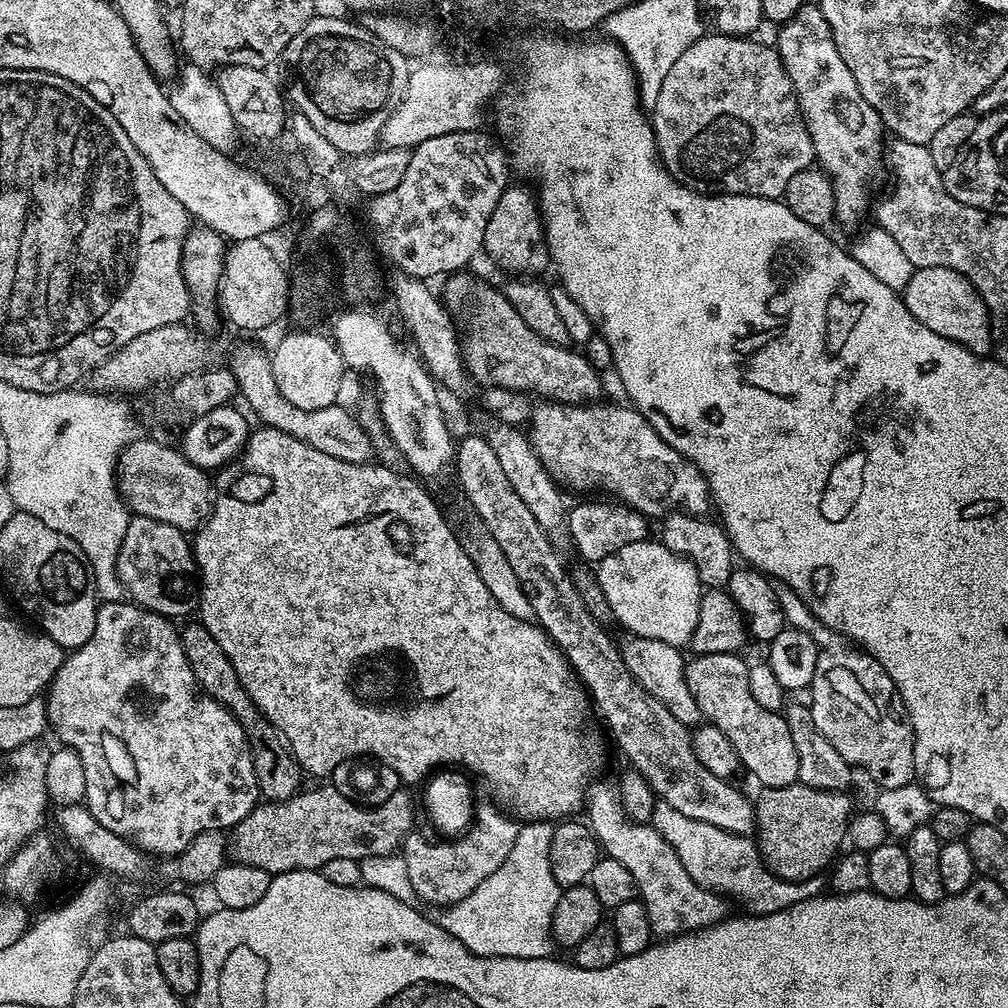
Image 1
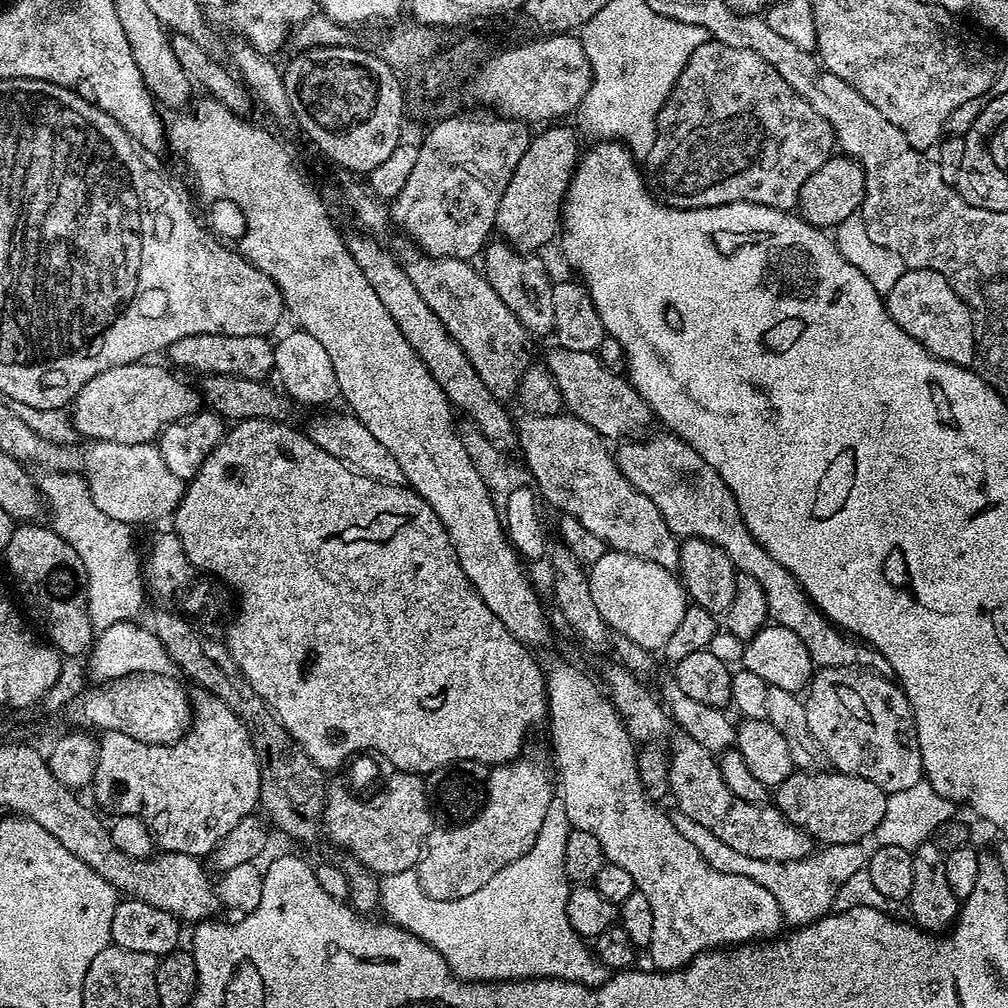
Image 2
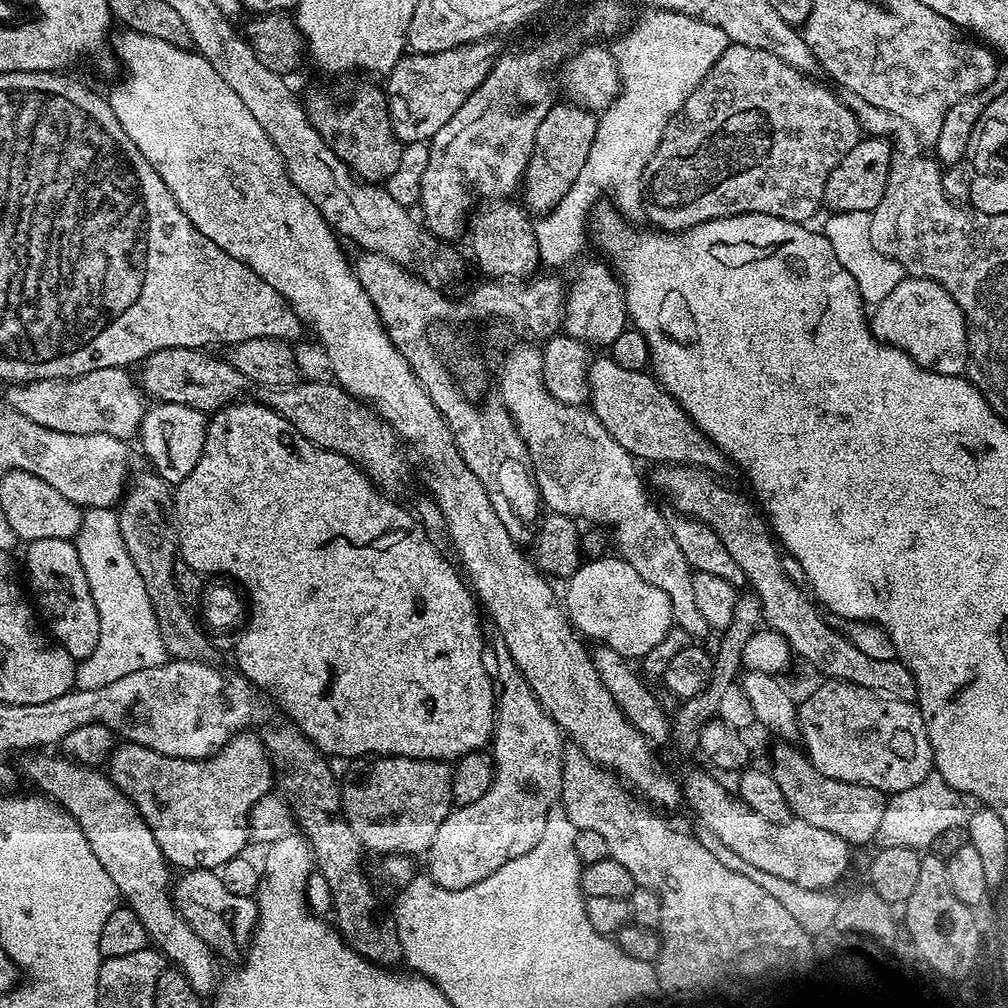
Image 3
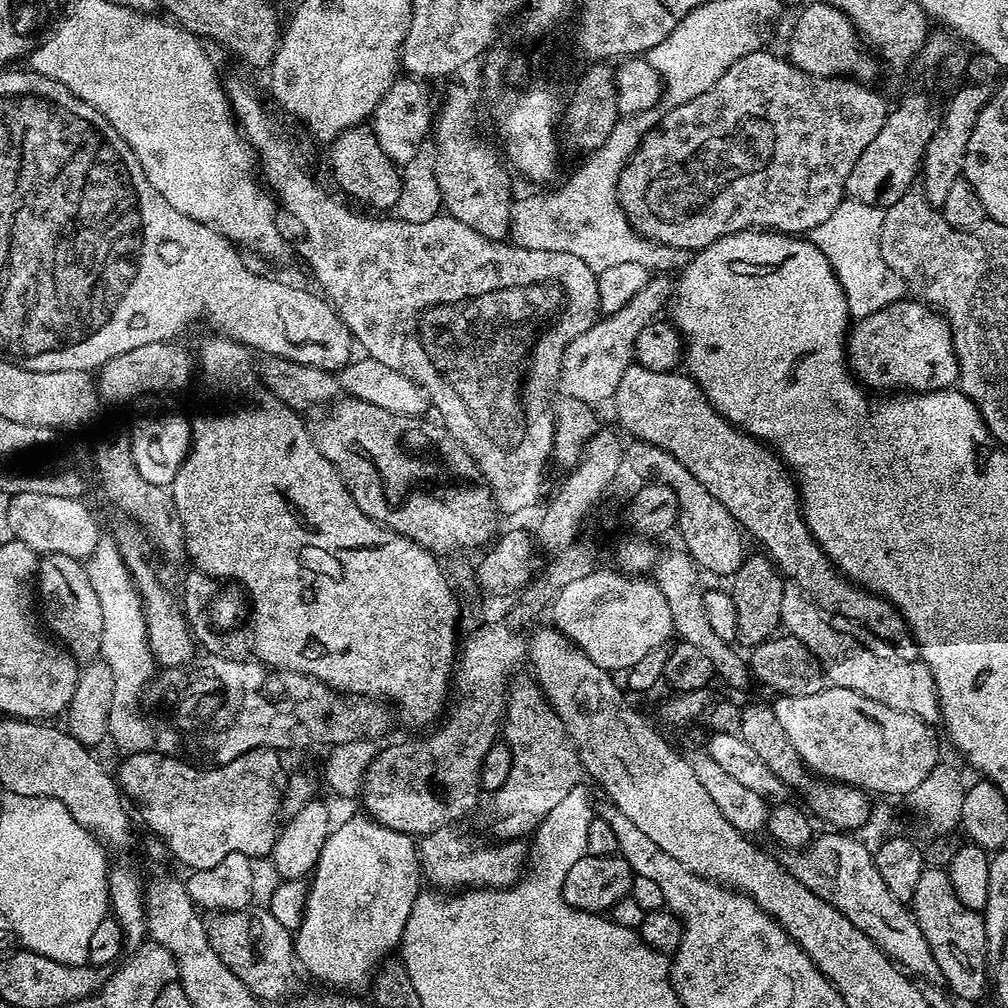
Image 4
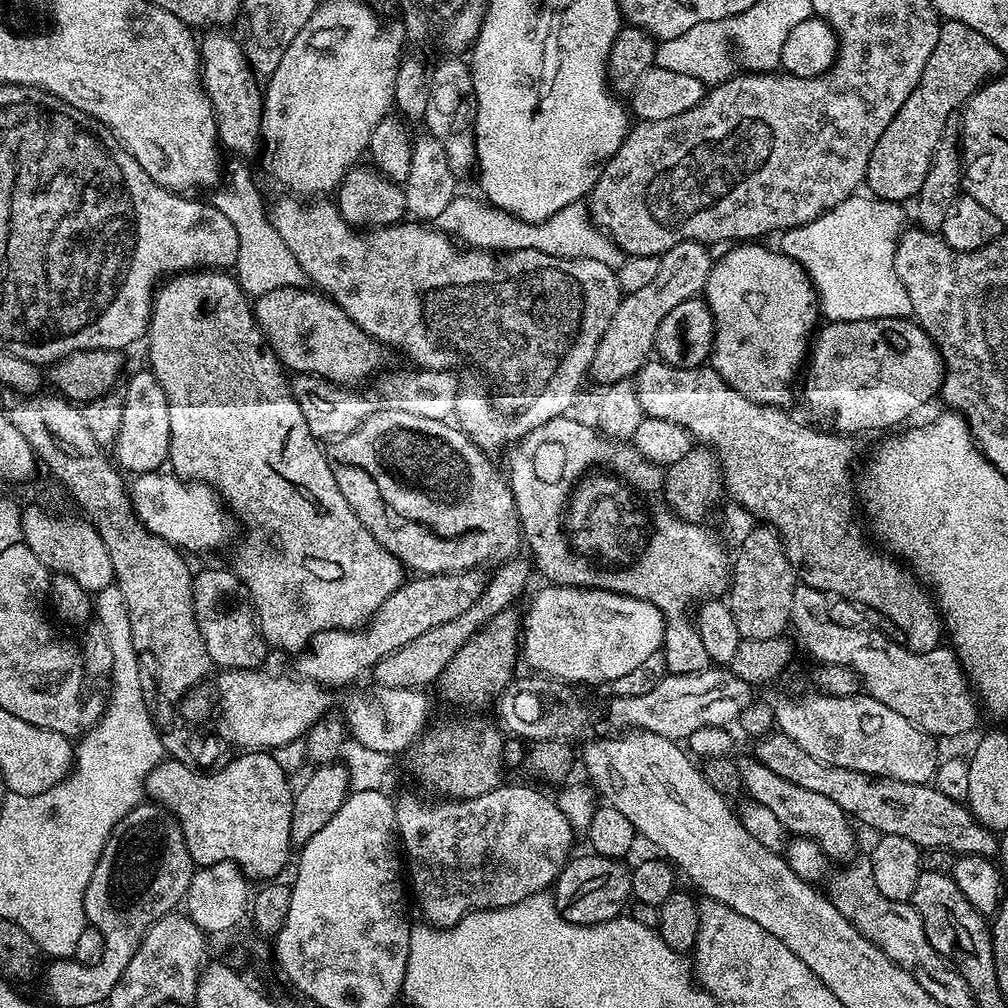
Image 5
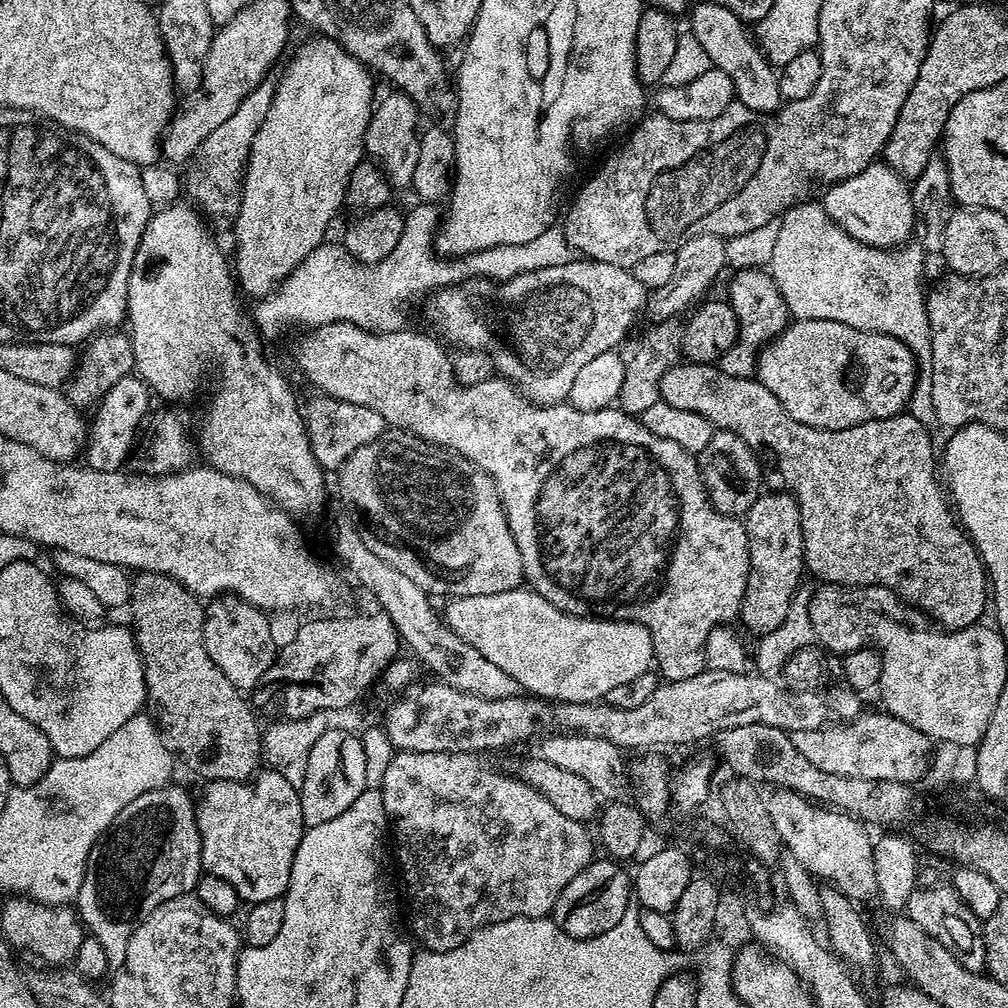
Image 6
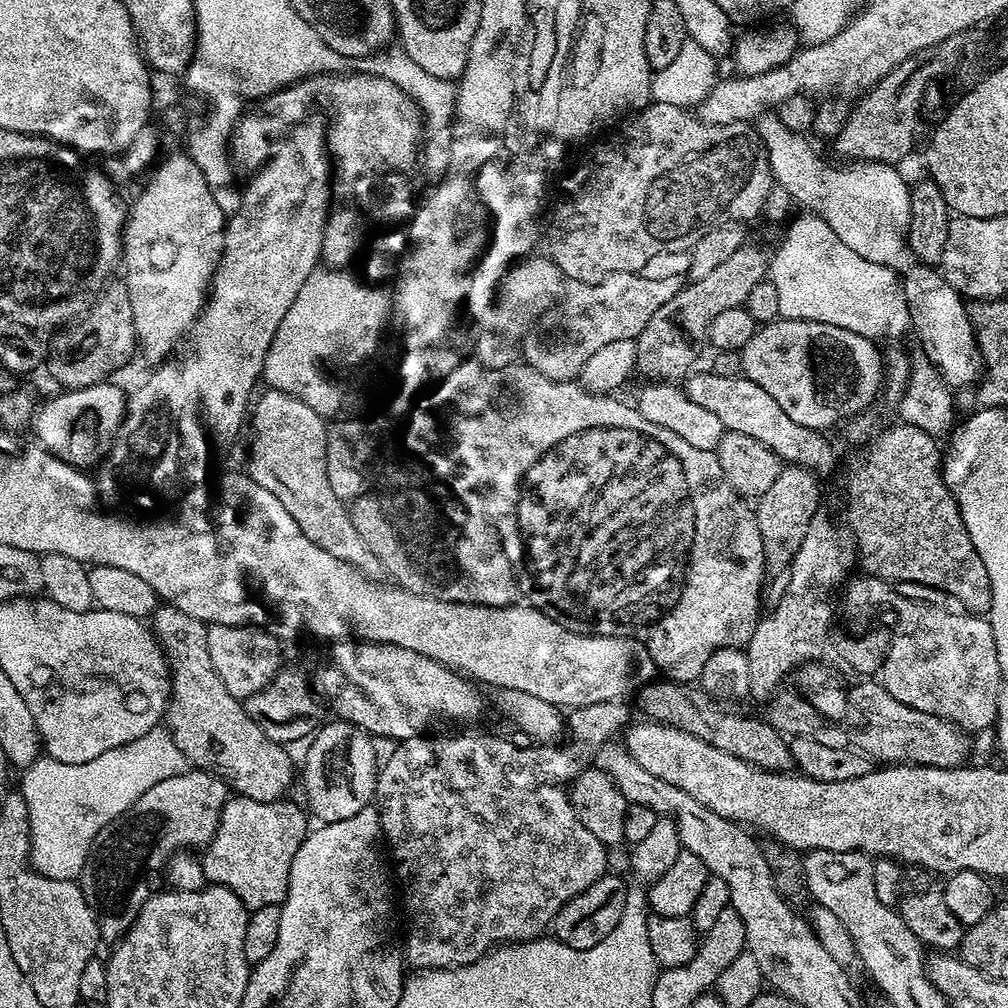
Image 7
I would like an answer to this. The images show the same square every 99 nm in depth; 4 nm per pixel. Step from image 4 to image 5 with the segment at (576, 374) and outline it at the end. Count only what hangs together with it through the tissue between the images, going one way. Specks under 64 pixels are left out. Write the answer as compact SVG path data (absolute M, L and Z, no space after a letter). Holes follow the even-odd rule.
M687 240L674 246L660 257L660 269L654 282L642 286L642 290L627 293L621 299L614 318L610 318L610 326L606 326L606 334L600 339L590 367L591 375L596 375L600 386L635 377L640 368L649 363L654 352L654 334L658 334L662 318L666 318L674 306L695 300L703 293L714 263L714 256L708 252L711 251L696 240Z

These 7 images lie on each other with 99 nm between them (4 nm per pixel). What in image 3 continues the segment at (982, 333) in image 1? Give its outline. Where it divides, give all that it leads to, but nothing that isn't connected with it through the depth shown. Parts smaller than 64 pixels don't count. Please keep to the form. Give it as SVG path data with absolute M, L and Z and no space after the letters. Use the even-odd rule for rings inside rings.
M905 275L904 280L898 282L898 286L894 286L894 290L890 290L880 304L875 305L873 312L876 313L871 313L870 327L880 343L908 352L923 368L932 372L947 376L965 375L968 366L968 327L958 302L954 302L941 284L921 276Z

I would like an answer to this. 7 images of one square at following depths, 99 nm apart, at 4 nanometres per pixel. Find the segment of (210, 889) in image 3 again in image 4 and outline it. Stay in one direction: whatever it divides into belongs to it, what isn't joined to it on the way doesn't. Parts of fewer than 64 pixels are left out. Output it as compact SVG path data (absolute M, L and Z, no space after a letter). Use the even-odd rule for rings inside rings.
M256 907L209 915L206 920L208 937L210 946L214 946L214 954L238 974L257 1000L265 1005L276 1004L279 1000L287 1001L296 988L298 964L294 959L294 936L290 929L278 922L278 918L274 918L274 914L268 912L267 907Z

